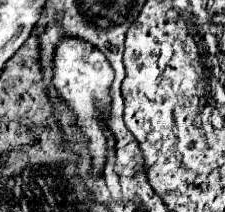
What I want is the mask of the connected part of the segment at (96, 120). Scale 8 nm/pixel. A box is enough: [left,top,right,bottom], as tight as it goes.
[53,34,115,178]

